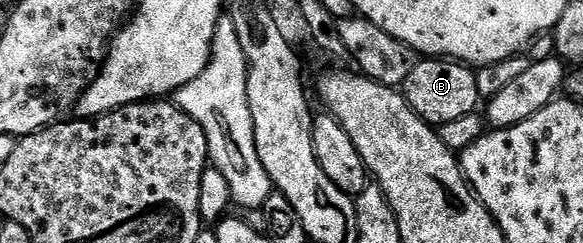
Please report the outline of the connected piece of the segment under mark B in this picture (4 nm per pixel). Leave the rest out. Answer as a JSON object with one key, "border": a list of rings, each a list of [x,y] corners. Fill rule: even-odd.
{"border":[[[453,59],[415,60],[414,66],[408,71],[408,79],[404,79],[400,86],[400,92],[410,104],[410,110],[431,127],[443,125],[451,119],[460,119],[460,115],[475,112],[480,105],[475,70]]]}

